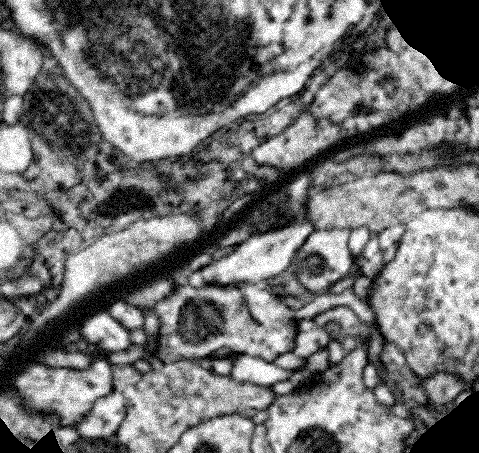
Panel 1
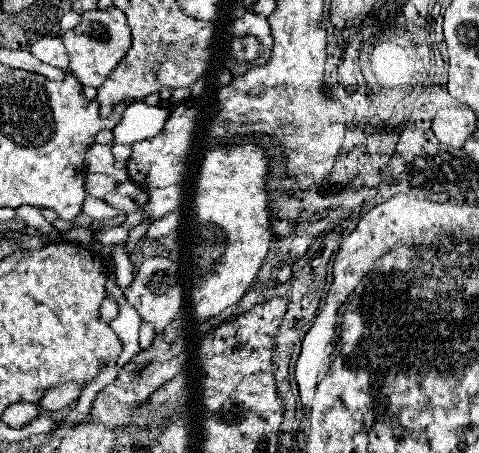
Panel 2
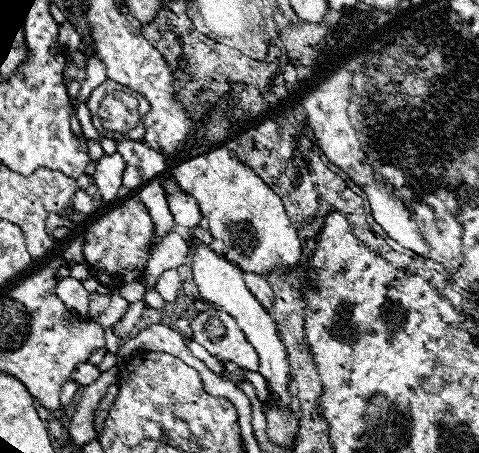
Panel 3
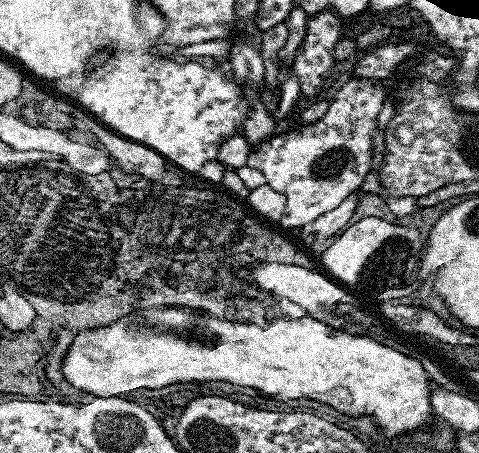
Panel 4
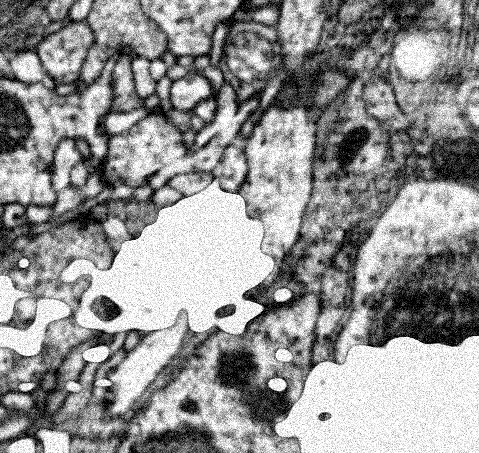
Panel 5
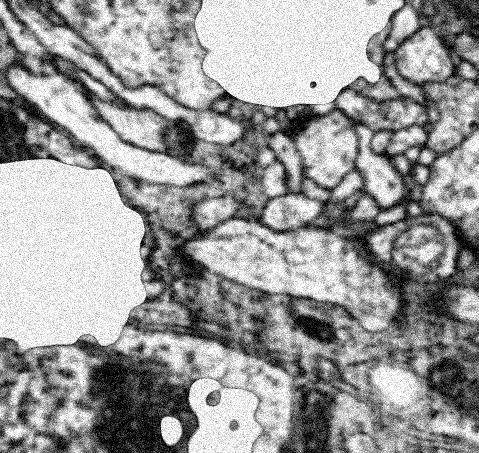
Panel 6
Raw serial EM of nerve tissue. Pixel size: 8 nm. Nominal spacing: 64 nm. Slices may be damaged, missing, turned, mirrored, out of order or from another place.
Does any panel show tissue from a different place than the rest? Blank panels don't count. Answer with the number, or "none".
4

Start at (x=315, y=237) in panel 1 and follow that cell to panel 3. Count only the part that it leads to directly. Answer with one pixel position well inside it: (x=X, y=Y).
(x=214, y=329)

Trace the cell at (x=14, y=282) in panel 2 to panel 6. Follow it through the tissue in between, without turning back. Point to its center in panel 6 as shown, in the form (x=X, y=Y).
(x=145, y=24)

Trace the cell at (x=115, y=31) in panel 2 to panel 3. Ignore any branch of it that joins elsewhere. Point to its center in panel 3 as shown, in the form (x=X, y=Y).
(x=7, y=263)

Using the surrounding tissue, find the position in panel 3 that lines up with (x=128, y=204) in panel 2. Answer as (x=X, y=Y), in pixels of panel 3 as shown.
(x=131, y=306)

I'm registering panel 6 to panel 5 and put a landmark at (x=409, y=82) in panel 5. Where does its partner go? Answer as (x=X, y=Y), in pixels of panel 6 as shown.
(x=378, y=379)

